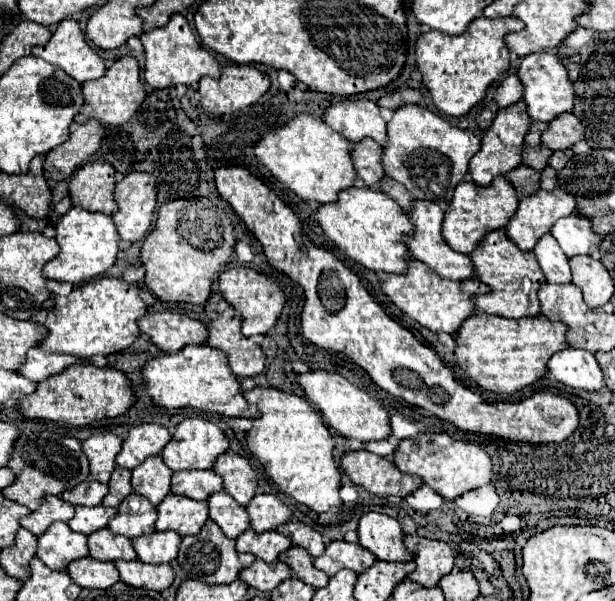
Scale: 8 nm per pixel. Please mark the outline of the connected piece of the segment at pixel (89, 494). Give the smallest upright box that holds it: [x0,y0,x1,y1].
[62,480,108,506]

